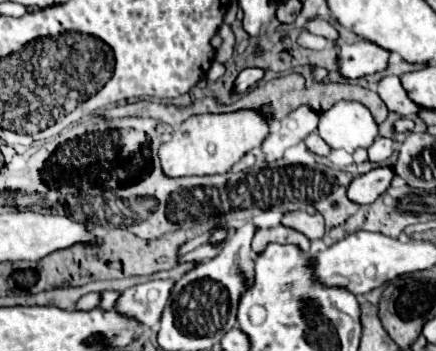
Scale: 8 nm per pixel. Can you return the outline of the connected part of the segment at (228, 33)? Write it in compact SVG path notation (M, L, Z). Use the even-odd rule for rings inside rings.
M223 23L223 25L219 27L219 31L217 31L217 33L221 35L223 45L221 45L221 47L219 47L219 51L215 53L215 57L225 57L225 53L233 53L233 49L235 49L235 35L233 35L231 27L229 27L227 23Z

